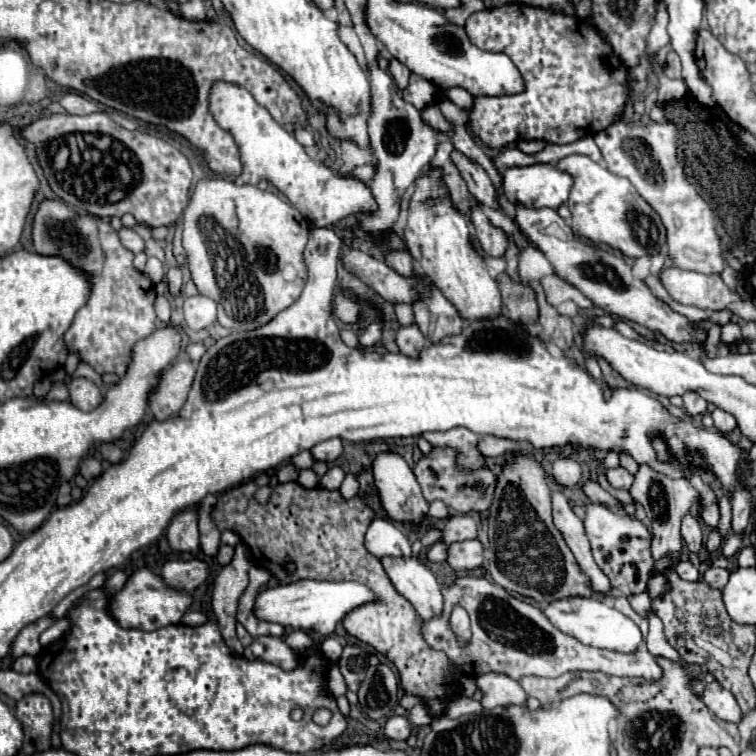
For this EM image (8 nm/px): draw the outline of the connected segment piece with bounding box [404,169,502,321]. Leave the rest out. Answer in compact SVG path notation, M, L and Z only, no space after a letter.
M432 169L416 181L408 205L404 241L410 255L420 265L424 277L444 293L444 297L458 309L464 321L500 317L502 299L498 285L486 271L486 259L478 249L474 249L468 219L454 209L448 189L442 183L440 169Z

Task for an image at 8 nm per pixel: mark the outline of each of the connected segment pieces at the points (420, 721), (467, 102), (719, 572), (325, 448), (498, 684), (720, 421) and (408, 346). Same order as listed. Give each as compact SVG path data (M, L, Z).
M418 703L414 709L410 709L408 719L412 725L430 725L432 723L432 715L428 713L428 707L424 703Z
M448 89L446 97L462 109L472 109L472 105L474 105L474 97L466 89Z
M710 567L706 569L706 573L702 575L706 585L710 585L712 589L722 589L730 577L730 573L726 569L720 569L720 567Z
M328 439L328 441L322 441L322 443L314 445L314 449L310 449L310 451L312 451L316 461L332 463L342 453L342 441L340 439Z
M484 673L476 679L476 685L482 691L480 705L484 709L524 705L524 701L526 701L526 693L520 687L520 683L502 675L502 673L500 675L498 673Z
M718 407L712 411L712 419L714 419L714 427L716 427L720 433L730 433L732 429L738 427L736 417L730 415L730 413L726 413L726 411L722 411L722 409L718 409Z
M408 325L408 327L400 327L400 331L396 335L396 343L398 343L402 355L416 359L420 355L420 351L424 349L426 339L422 337L422 333L416 325Z

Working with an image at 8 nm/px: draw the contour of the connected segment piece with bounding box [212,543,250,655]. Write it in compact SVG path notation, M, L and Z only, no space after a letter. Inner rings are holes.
M238 543L232 563L226 565L216 575L212 589L212 611L218 619L220 635L226 647L234 655L242 655L244 651L242 643L236 637L236 609L238 609L238 597L244 593L248 585L248 569L250 559L246 557L246 547Z

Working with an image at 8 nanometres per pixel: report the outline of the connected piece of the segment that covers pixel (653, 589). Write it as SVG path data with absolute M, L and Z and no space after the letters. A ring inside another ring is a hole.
M654 571L648 581L650 597L658 597L658 593L662 593L662 589L666 589L666 579L662 577L662 571Z

